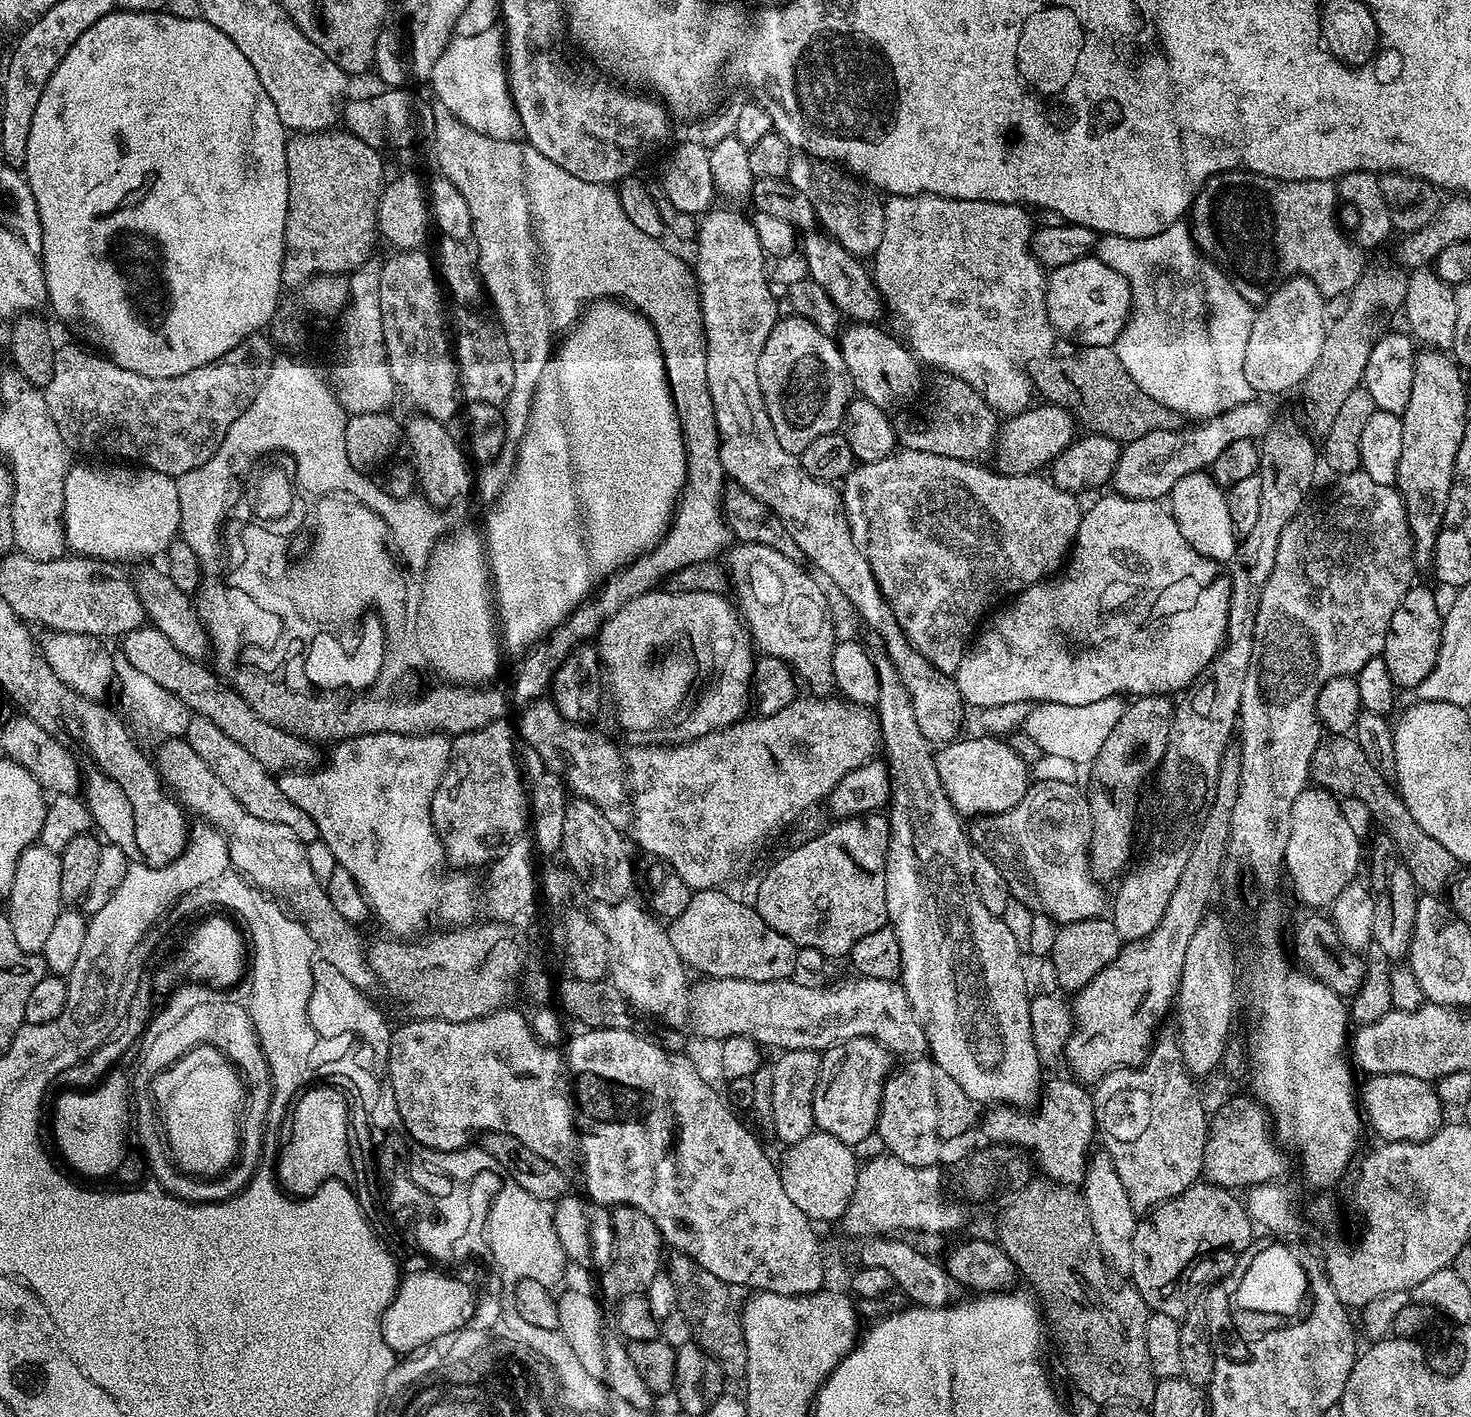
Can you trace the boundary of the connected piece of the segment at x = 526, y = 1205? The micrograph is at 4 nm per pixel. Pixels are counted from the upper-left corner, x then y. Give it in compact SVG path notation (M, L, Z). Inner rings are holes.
M509 1186L500 1193L492 1214L494 1246L504 1268L510 1274L534 1278L542 1286L552 1288L564 1276L564 1267L570 1261L558 1242L558 1230L554 1230L554 1218L549 1201L534 1198L534 1194L522 1190L522 1186Z

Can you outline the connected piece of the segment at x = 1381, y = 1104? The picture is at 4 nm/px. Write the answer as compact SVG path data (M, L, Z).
M1410 1074L1369 1075L1362 1084L1362 1112L1366 1124L1373 1128L1384 1142L1422 1142L1429 1140L1446 1123L1446 1107L1440 1100L1437 1089L1422 1078L1410 1078Z

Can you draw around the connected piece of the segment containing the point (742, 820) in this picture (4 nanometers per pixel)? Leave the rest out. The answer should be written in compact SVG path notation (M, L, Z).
M836 694L827 696L807 695L801 695L799 698L792 700L790 706L778 710L778 714L770 714L769 716L757 715L755 717L756 720L751 720L751 718L737 720L736 723L729 724L727 728L721 728L719 732L698 736L695 740L689 740L686 744L673 744L671 746L629 743L627 745L628 748L623 748L622 745L615 744L612 740L607 740L602 733L595 732L595 727L571 724L568 720L564 720L562 714L558 714L558 710L553 706L551 699L548 698L533 700L531 704L521 711L524 713L520 716L518 731L520 739L525 744L530 745L534 750L534 754L538 754L541 765L547 771L560 777L571 791L573 788L576 791L573 793L579 799L594 802L594 806L598 806L598 810L602 810L602 814L606 814L607 820L610 821L610 826L614 826L614 830L622 833L625 840L631 842L637 849L640 847L642 851L649 852L649 857L663 860L664 863L669 864L678 874L678 878L682 878L682 882L686 882L688 888L693 890L720 888L723 885L723 880L731 874L732 863L735 862L736 856L742 855L747 848L754 847L759 840L764 839L775 828L780 827L782 824L790 823L799 812L806 811L811 804L818 803L823 796L824 799L831 797L834 786L850 770L868 763L869 760L875 760L881 755L884 747L884 734L880 729L880 717L876 715L869 705L856 704L853 700L843 699Z

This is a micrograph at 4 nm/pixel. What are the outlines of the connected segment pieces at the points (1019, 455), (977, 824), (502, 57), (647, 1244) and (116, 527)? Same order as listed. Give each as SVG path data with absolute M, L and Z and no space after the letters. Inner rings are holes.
M1047 402L1041 405L1041 408L1032 406L1023 412L1009 415L1005 419L1008 421L999 425L994 441L994 468L1003 476L1030 476L1047 469L1077 435L1078 425L1067 410Z
M1036 780L1029 783L1024 800L1018 802L1018 806L1014 806L1005 812L999 812L997 816L982 816L973 819L970 824L970 840L979 851L986 854L986 858L990 858L997 866L998 870L1002 870L1002 874L1008 883L1009 893L1016 894L1019 888L1024 888L1029 884L1032 887L1032 892L1036 895L1039 911L1048 913L1057 925L1063 926L1070 922L1078 920L1090 920L1101 915L1100 907L1105 907L1106 900L1100 897L1101 885L1094 879L1088 866L1088 846L1092 837L1092 819L1090 818L1090 806L1088 805L1088 797L1083 787L1076 788L1077 785L1073 782L1050 782L1049 780Z
M499 27L486 30L485 33L457 36L455 35L438 56L429 76L435 94L442 102L441 107L464 121L471 129L488 137L500 138L503 141L518 140L523 137L524 127L518 116L517 107L509 93L506 45L503 31Z
M625 1204L613 1207L612 1213L612 1233L614 1242L612 1243L612 1257L610 1262L599 1273L600 1288L604 1291L605 1301L619 1302L635 1292L643 1293L654 1282L654 1278L662 1271L660 1264L660 1248L662 1241L658 1226L642 1210L634 1206Z
M73 463L64 483L64 533L68 548L82 556L95 556L97 560L125 562L131 556L156 556L163 553L180 530L178 486L173 477L153 468L120 466L99 468L96 464Z

